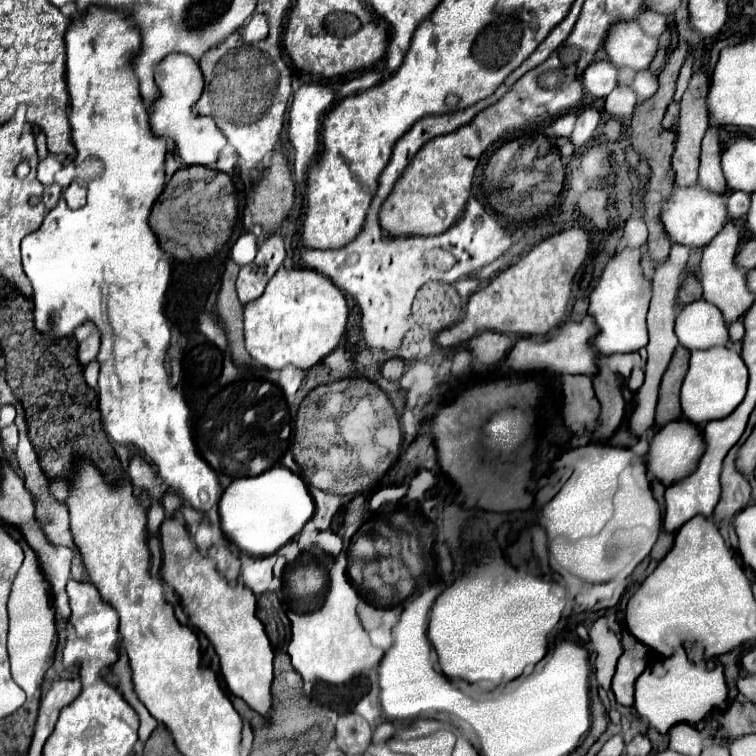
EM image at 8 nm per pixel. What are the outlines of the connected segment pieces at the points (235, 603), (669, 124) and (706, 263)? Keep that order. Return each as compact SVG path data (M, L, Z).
M169 516L163 520L161 530L161 546L163 546L163 580L181 596L181 602L185 606L185 612L189 616L189 622L193 626L197 626L213 644L217 656L219 656L219 666L221 666L221 676L229 688L229 692L233 696L243 698L255 712L259 712L261 716L269 718L269 708L271 708L271 682L273 682L273 646L265 634L265 626L261 624L261 620L257 618L257 598L255 594L239 580L229 582L225 576L221 576L217 572L217 566L213 564L211 558L205 558L199 548L195 546L185 522L177 516Z
M671 100L667 112L665 112L665 118L663 118L663 130L669 130L677 124L677 118L679 118L679 102Z
M727 222L723 232L719 232L719 236L715 236L715 240L711 240L711 244L705 246L703 250L703 260L701 260L701 284L703 284L703 298L717 306L727 322L733 324L737 320L743 320L745 314L749 312L749 308L755 302L755 294L747 288L747 278L741 270L737 270L733 258L735 258L735 250L739 246L739 232L735 228L733 222Z

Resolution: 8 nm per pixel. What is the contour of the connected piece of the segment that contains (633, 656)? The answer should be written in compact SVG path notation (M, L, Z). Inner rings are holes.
M623 630L623 648L625 652L619 658L611 690L621 706L631 708L633 706L633 684L645 670L651 650L647 650L645 644L639 644L627 630Z

